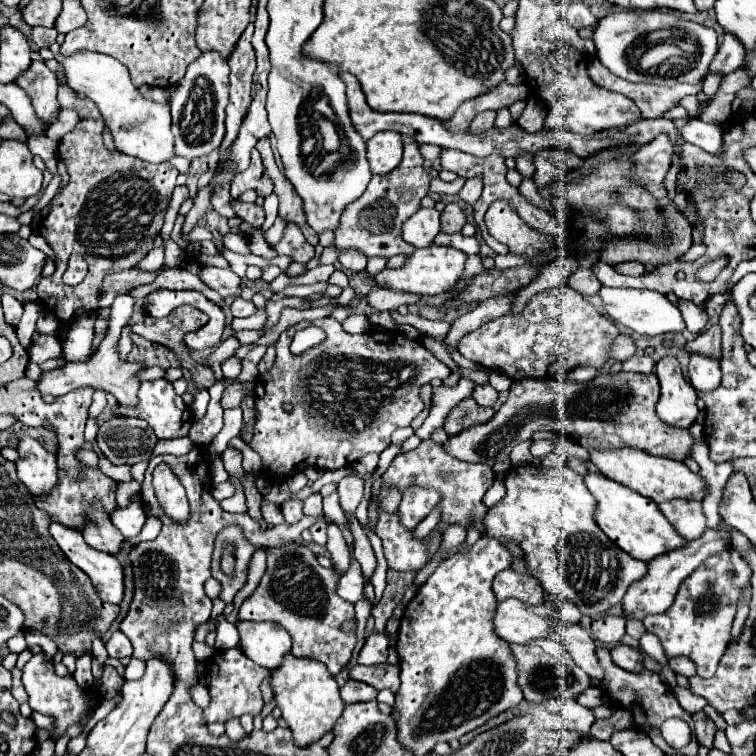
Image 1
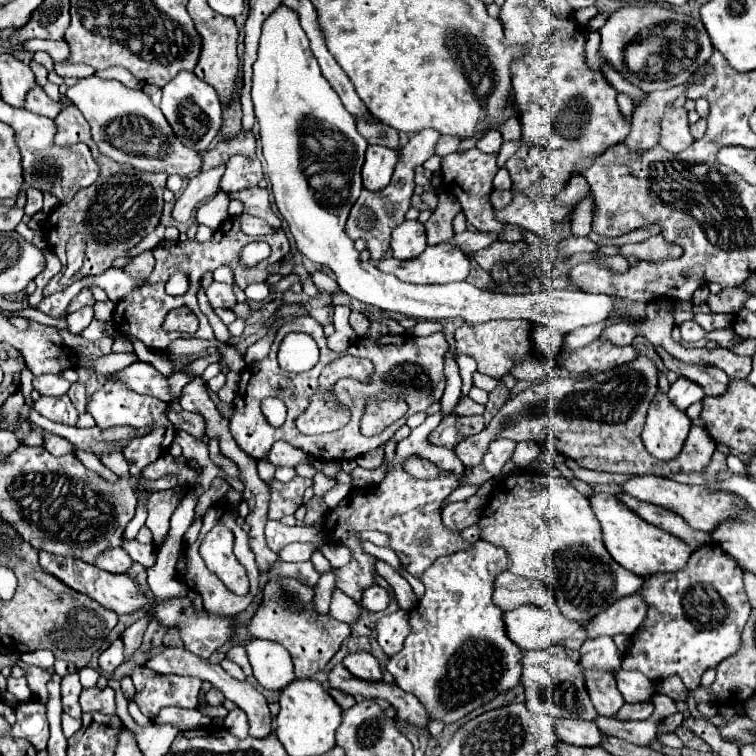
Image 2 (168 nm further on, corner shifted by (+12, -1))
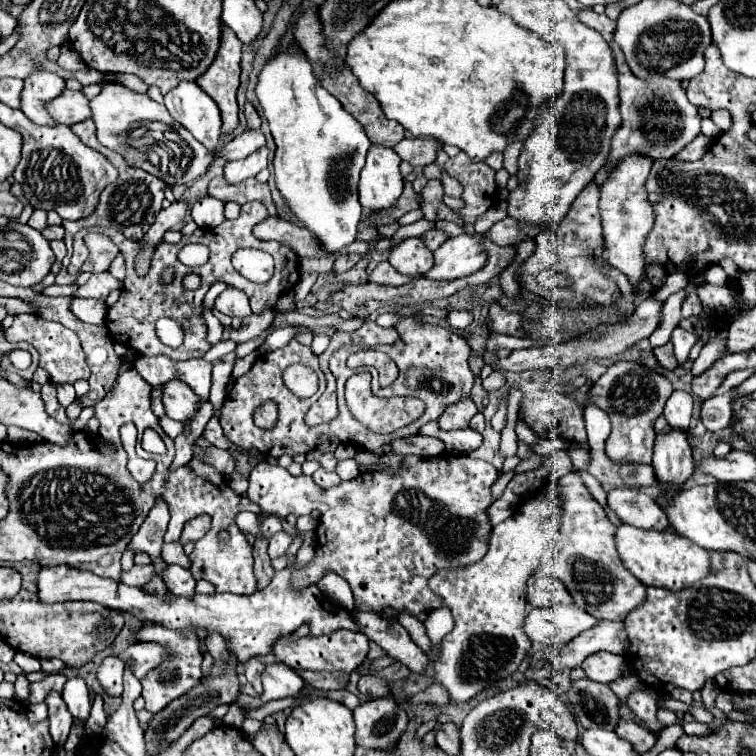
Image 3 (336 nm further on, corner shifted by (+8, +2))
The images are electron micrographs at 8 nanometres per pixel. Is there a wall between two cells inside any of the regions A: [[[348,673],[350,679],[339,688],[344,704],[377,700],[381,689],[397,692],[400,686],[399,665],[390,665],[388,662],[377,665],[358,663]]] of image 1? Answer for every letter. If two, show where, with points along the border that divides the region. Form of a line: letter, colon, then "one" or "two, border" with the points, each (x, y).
A: two, border (350, 678), (367, 682), (378, 692)

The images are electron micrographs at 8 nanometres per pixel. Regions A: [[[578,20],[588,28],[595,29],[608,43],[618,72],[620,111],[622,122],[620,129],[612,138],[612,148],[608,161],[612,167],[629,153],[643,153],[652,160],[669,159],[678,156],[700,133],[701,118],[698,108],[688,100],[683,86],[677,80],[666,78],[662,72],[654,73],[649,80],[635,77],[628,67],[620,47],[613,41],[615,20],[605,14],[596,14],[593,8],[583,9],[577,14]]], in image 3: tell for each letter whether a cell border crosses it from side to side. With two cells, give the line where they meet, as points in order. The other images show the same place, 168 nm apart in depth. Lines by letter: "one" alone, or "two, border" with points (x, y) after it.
A: one

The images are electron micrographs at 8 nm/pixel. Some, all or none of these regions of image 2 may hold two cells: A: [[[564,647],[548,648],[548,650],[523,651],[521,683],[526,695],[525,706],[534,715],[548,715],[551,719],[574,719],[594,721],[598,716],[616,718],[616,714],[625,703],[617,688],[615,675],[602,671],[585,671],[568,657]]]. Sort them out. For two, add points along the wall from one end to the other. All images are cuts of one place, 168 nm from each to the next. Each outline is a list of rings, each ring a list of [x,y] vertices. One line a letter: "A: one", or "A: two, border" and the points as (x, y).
A: two, border (584, 670), (584, 682), (587, 693), (599, 715)

